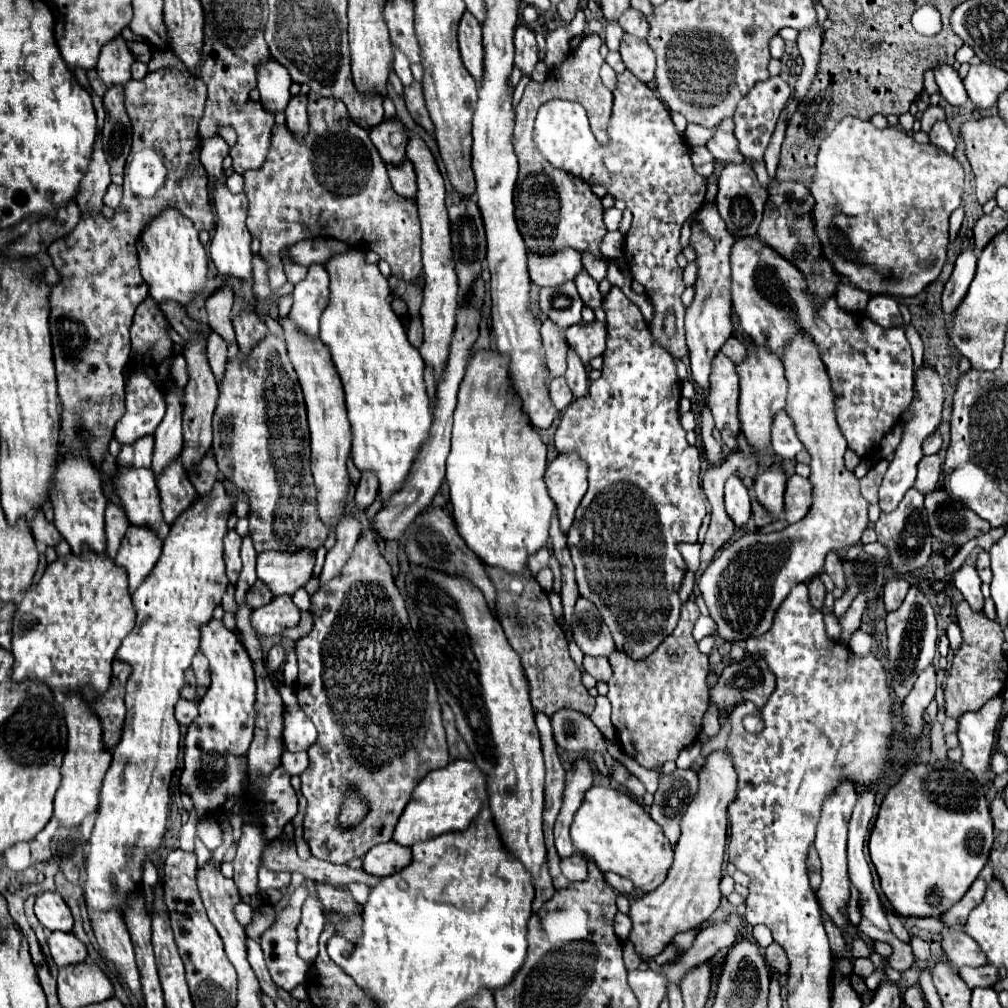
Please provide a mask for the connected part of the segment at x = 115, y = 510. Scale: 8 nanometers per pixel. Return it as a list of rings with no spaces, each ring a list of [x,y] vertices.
[[[109,503],[107,511],[105,511],[105,533],[107,533],[107,555],[109,555],[109,559],[117,557],[121,541],[127,533],[127,527],[129,527],[129,521],[123,515],[123,511],[117,505]]]

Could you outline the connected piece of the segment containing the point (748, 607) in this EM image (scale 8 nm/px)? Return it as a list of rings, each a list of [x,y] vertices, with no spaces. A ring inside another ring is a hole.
[[[799,333],[789,343],[783,365],[789,381],[787,415],[793,419],[797,437],[811,455],[809,481],[813,485],[813,505],[807,517],[781,531],[745,533],[727,543],[701,575],[699,589],[711,617],[717,621],[717,635],[729,643],[741,643],[751,635],[767,633],[787,593],[797,583],[819,575],[829,551],[841,551],[859,543],[869,525],[869,503],[859,493],[859,479],[843,463],[847,441],[835,421],[829,377],[811,337]]]

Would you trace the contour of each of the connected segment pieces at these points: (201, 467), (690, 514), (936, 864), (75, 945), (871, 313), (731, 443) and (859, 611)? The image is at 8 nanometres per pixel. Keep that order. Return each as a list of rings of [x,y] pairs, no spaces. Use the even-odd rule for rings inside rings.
[[[205,455],[203,461],[189,473],[193,487],[197,489],[199,495],[211,493],[213,485],[219,481],[219,469],[215,465],[215,459],[211,455]]]
[[[617,285],[607,293],[603,311],[607,313],[603,375],[595,385],[591,383],[587,397],[575,399],[567,407],[559,431],[555,431],[555,449],[557,453],[577,453],[589,469],[589,489],[567,533],[579,593],[597,605],[603,621],[611,629],[617,649],[633,659],[641,659],[655,651],[677,625],[681,609],[677,591],[687,571],[677,545],[697,541],[707,505],[699,483],[701,453],[697,447],[689,447],[679,423],[681,381],[673,357],[655,345],[639,307],[631,303]]]
[[[931,761],[909,767],[899,783],[887,791],[871,831],[869,851],[881,879],[881,891],[899,915],[939,917],[959,903],[971,883],[979,877],[993,849],[993,837],[993,817],[977,777],[963,769],[961,763]]]
[[[53,931],[47,937],[47,945],[51,951],[51,957],[57,967],[65,965],[75,965],[85,961],[87,949],[85,945],[73,935],[73,933],[63,933],[63,931]]]
[[[889,295],[871,297],[869,303],[867,303],[865,313],[871,321],[875,321],[881,327],[901,327],[903,325],[903,317],[899,313],[897,301]]]
[[[723,353],[713,361],[711,371],[711,393],[707,397],[709,409],[715,419],[715,427],[723,435],[723,443],[729,449],[739,449],[739,419],[737,419],[737,401],[739,399],[739,373],[737,365]]]
[[[859,593],[859,595],[855,597],[855,601],[851,603],[849,611],[847,611],[847,613],[843,615],[843,619],[839,621],[839,623],[841,623],[841,627],[843,627],[843,637],[841,637],[841,641],[843,641],[843,643],[847,643],[847,641],[849,641],[851,631],[859,629],[861,615],[863,615],[863,611],[865,611],[865,609],[867,609],[867,597],[865,597],[863,593]]]

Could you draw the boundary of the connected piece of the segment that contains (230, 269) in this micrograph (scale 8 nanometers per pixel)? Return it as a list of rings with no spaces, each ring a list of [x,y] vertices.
[[[217,183],[213,187],[213,197],[215,197],[215,207],[217,207],[217,227],[215,235],[211,239],[209,255],[217,267],[217,271],[225,277],[235,277],[239,281],[249,281],[251,279],[251,235],[249,229],[245,227],[245,217],[247,217],[247,197],[245,193],[233,195],[223,183]]]

